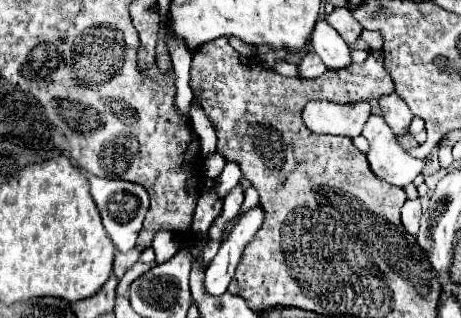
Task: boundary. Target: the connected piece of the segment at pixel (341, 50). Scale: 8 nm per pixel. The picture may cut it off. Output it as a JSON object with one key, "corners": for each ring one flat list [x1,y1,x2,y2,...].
{"corners":[[318,19,310,37,312,49,322,57,328,69,340,69,344,65,350,65,350,47,346,41,328,25,324,19]]}

